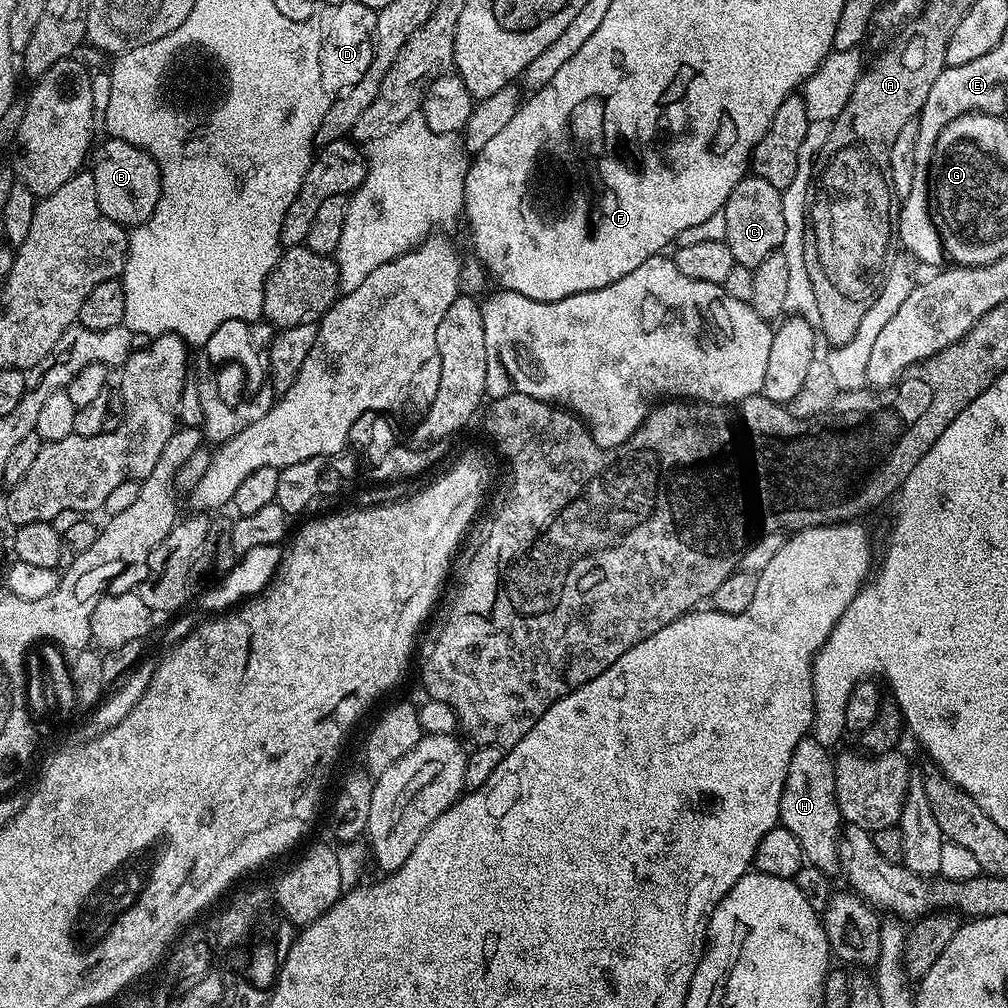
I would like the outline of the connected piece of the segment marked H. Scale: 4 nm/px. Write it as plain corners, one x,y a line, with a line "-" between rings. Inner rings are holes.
815,738
798,742
790,770
786,774
786,786
782,790
779,827
790,830
804,851
805,861
811,867
835,877
840,872
840,841
842,819
836,797
836,762
833,753

